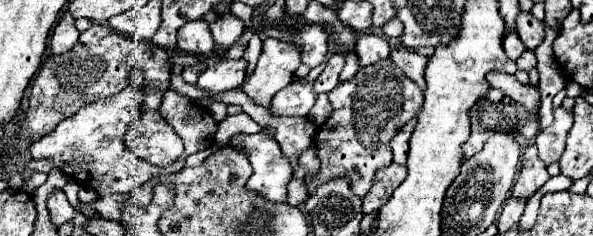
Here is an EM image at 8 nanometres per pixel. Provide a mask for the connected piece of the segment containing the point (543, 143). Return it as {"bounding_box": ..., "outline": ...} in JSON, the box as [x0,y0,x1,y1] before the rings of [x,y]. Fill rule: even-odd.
{"bounding_box":[536,108,572,164],"outline":[[[556,108],[552,126],[548,126],[536,136],[538,156],[544,164],[552,164],[560,160],[560,154],[564,152],[564,138],[570,126],[572,126],[572,112],[566,112],[564,108]]]}

